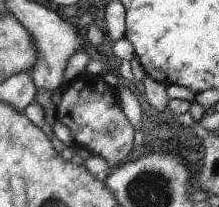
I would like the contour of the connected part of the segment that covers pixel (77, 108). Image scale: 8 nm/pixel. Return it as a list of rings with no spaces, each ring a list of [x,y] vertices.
[[[85,72],[67,82],[58,93],[61,95],[56,105],[54,120],[62,122],[71,130],[75,144],[83,147],[93,155],[101,156],[113,169],[123,164],[131,151],[134,150],[135,140],[140,140],[135,131],[135,124],[131,123],[131,116],[127,116],[127,108],[115,94],[115,87],[111,87],[103,80],[103,75],[90,75]]]

